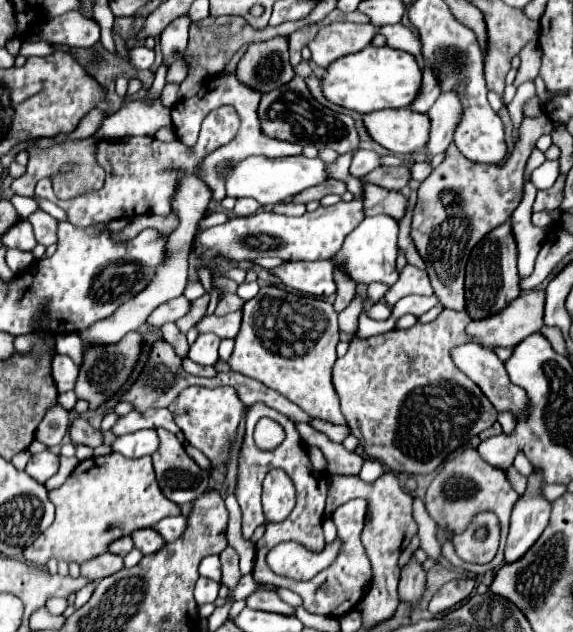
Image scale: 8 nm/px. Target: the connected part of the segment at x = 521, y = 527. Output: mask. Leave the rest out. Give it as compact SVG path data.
M534 472L528 478L528 488L524 496L520 496L520 502L516 502L516 510L512 512L510 534L504 550L506 564L520 560L534 546L534 542L542 536L544 528L548 526L550 502L544 500L540 494L542 484L544 482L540 482L540 476Z

